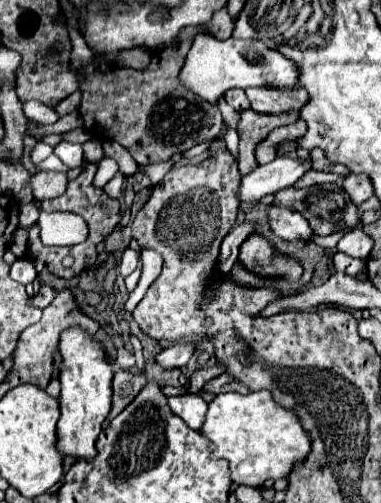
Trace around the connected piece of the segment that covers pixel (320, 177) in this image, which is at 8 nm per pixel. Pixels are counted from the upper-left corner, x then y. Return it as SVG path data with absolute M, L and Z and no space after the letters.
M310 168L294 186L296 188L304 188L304 186L312 186L312 184L326 184L326 182L338 182L338 174L334 172L318 172L314 168Z

